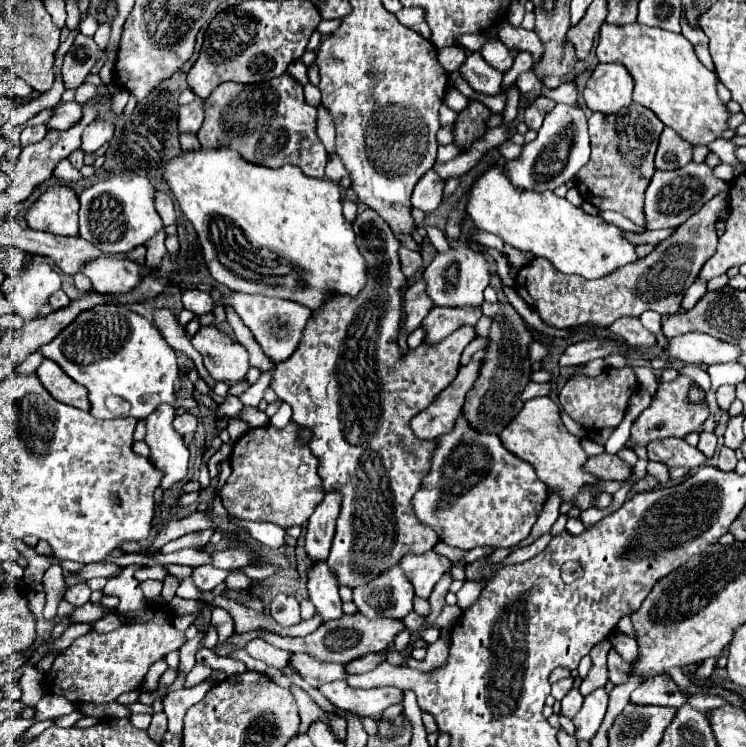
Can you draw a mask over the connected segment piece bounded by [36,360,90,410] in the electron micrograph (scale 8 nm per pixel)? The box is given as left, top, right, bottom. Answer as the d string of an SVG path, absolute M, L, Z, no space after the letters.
M44 360L40 364L40 368L36 370L38 378L42 380L44 388L52 394L52 398L56 398L62 404L80 408L80 410L88 410L90 402L86 398L86 390L76 384L74 380L70 380L70 376L66 376L58 364L54 364L52 360Z

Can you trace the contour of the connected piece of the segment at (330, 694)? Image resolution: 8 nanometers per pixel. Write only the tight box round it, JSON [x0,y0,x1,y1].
[320,680,402,716]

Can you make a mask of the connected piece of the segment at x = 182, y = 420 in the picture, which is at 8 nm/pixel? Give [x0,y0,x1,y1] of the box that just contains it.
[174,414,198,436]

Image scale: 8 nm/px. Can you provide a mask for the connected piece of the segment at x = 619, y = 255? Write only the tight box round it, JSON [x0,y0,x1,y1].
[466,166,638,280]

